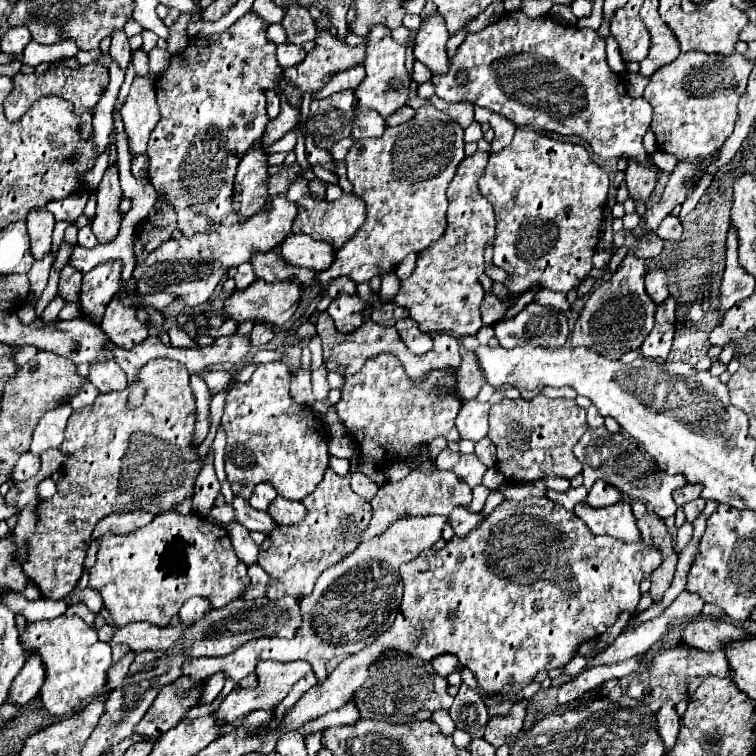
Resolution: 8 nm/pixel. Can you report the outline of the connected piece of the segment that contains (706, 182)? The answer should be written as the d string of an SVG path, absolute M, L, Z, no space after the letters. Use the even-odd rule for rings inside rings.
M704 175L703 179L699 181L699 185L695 187L695 191L686 199L686 201L682 204L682 209L680 211L680 214L678 216L679 219L682 219L685 214L688 214L690 211L692 211L697 203L699 202L699 199L702 197L703 193L706 191L707 187L711 184L711 181L713 180L713 175Z

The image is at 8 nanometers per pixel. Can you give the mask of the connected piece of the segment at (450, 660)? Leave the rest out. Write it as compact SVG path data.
M439 655L439 657L435 657L431 661L431 665L433 665L435 673L441 675L441 677L447 677L447 675L463 669L463 665L459 663L459 659L455 659L453 655Z

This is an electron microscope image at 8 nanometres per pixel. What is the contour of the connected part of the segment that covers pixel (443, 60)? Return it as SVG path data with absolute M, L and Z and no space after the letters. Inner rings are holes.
M431 17L421 25L415 43L415 59L425 63L433 75L445 75L451 67L451 59L445 51L449 33L445 29L445 21L441 17Z

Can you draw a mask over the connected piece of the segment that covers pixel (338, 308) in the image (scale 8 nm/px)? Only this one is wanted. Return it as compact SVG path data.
M341 295L331 301L331 305L327 307L327 313L333 317L335 327L339 331L353 331L363 323L363 317L361 317L363 307L365 303L357 295L353 297Z

